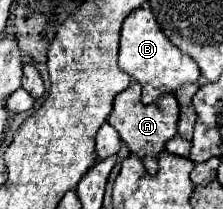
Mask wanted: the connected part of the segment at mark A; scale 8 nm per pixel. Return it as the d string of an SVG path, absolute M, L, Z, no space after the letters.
M130 83L130 87L114 97L112 113L108 117L108 123L118 131L120 139L128 145L132 153L136 153L144 164L144 157L155 155L158 157L164 149L166 141L176 135L176 123L178 123L178 101L174 95L160 95L160 99L152 105L142 105L140 101L140 83Z

